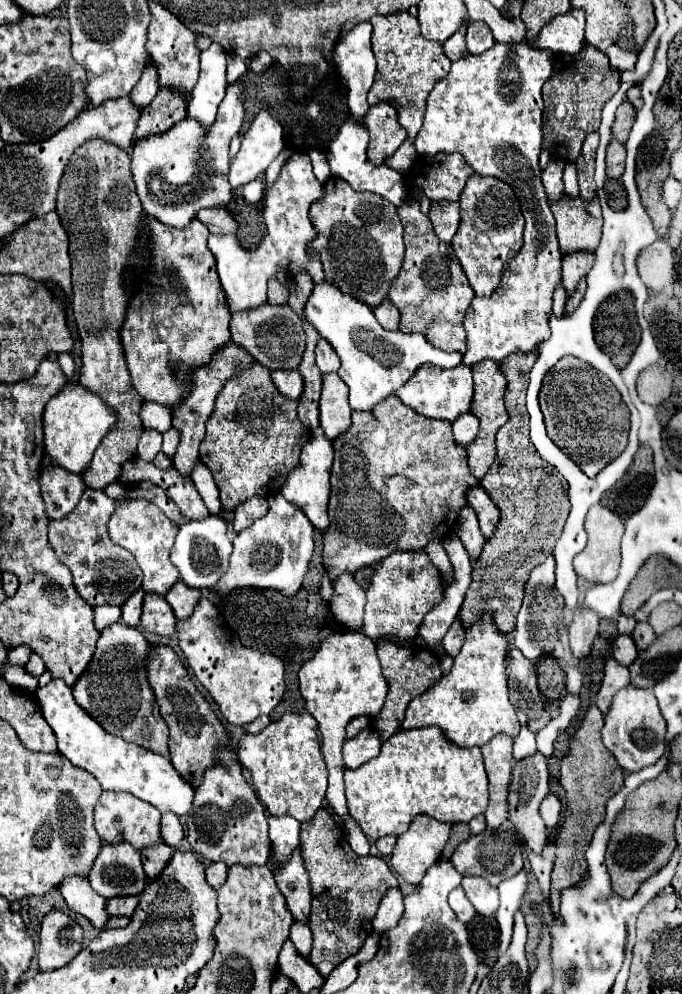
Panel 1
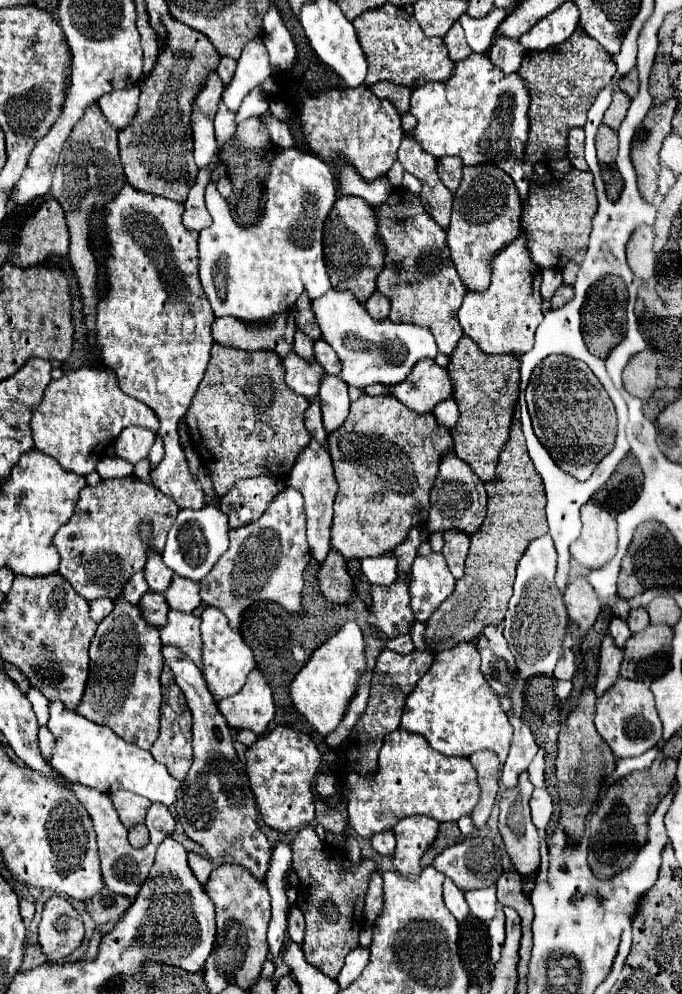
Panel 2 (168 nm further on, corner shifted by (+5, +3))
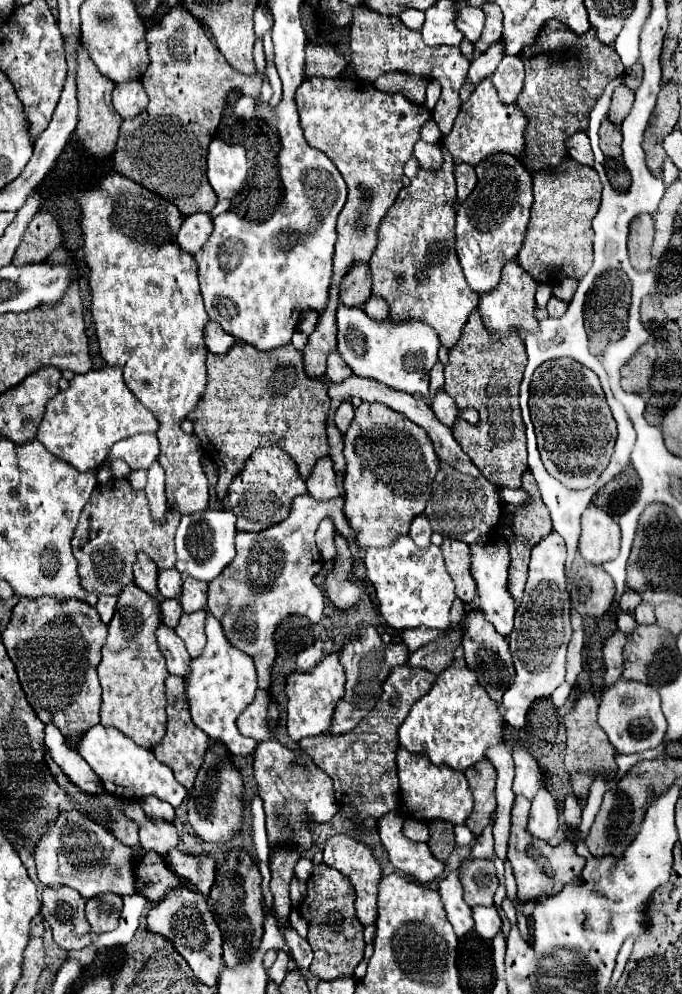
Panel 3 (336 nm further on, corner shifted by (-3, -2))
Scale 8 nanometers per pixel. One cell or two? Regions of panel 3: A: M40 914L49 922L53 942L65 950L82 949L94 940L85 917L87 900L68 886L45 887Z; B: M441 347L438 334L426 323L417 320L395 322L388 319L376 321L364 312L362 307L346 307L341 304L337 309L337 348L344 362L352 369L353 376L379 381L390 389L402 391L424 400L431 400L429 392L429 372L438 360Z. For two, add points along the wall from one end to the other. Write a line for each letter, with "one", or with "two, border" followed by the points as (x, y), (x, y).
A: one
B: one

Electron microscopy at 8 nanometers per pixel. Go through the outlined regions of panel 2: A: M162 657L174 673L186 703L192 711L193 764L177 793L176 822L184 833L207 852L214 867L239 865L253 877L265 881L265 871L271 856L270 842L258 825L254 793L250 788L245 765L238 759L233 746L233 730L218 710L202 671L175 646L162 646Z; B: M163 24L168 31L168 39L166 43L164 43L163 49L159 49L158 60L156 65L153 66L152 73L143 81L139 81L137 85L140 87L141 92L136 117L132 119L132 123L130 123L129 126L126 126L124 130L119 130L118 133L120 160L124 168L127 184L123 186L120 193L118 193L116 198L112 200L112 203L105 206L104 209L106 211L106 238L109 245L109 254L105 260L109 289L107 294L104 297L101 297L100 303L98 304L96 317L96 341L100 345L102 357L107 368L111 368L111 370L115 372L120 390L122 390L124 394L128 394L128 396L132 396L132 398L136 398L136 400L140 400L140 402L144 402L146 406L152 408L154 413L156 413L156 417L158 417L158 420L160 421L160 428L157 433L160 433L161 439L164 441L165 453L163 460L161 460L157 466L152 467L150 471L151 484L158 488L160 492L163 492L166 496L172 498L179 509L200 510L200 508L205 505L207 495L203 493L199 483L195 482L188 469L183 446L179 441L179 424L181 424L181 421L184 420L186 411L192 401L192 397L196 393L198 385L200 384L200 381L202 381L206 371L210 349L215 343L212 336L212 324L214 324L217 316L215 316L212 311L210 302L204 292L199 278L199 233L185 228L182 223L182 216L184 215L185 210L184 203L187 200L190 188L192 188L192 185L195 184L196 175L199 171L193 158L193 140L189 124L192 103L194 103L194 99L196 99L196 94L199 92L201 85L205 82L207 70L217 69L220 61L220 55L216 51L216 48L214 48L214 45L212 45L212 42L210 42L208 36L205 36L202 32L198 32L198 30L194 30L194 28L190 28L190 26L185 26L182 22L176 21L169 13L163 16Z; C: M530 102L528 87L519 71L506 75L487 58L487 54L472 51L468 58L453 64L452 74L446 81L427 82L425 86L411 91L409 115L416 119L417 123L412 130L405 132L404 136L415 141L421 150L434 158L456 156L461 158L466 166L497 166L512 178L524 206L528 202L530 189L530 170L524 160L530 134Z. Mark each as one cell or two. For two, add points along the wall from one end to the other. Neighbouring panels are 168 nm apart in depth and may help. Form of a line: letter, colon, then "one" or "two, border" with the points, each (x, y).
A: one
B: two, border (127, 183), (149, 193), (163, 195), (183, 203)
C: one

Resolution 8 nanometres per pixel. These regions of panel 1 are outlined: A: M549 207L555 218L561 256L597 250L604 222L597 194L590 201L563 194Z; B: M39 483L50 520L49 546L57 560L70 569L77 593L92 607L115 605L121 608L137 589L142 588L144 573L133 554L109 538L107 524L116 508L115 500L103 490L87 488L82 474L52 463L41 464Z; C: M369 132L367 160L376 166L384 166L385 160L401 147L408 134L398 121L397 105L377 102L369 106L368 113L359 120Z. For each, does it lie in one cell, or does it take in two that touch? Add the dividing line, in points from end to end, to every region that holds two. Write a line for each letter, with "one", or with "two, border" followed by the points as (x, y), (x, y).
A: one
B: two, border (88, 488), (82, 493), (78, 503), (70, 512), (62, 518), (50, 521)
C: one

